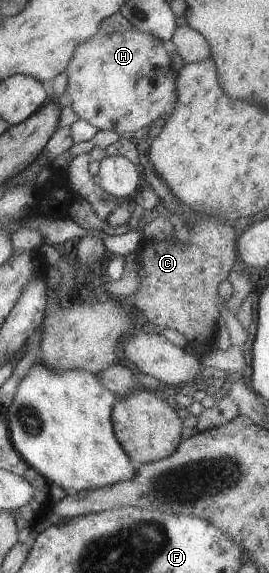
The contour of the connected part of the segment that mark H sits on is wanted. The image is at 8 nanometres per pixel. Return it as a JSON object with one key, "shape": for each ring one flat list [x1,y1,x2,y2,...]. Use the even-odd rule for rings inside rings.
{"shape":[[136,29,106,35,98,32,77,45,72,52,65,67,67,84,64,100,80,119,97,130,114,130,120,137,128,137,137,129,152,125,157,117,172,111,176,90,170,67,170,50,164,41]]}

